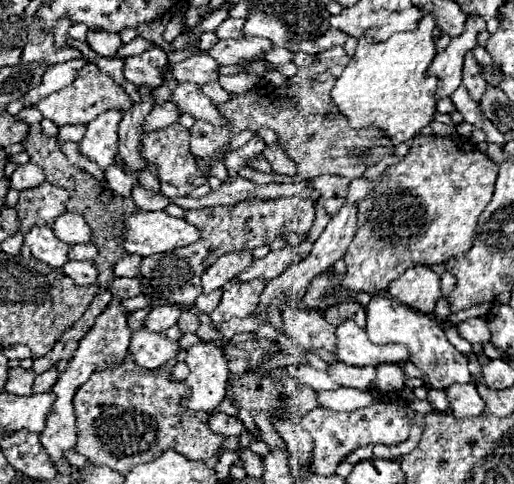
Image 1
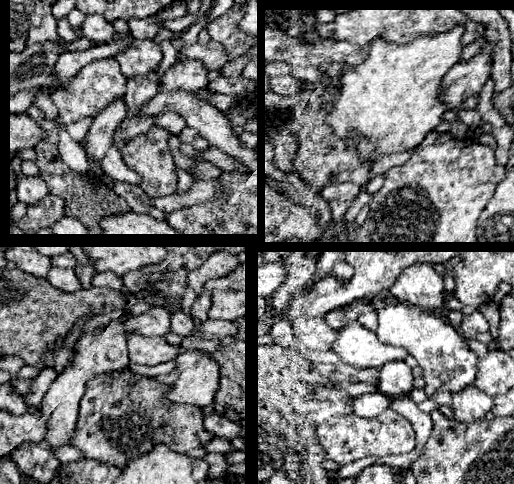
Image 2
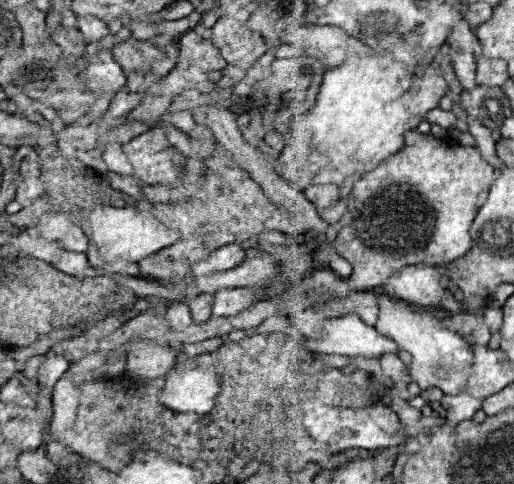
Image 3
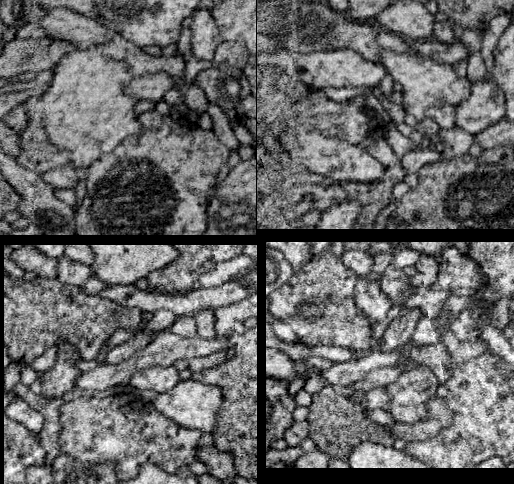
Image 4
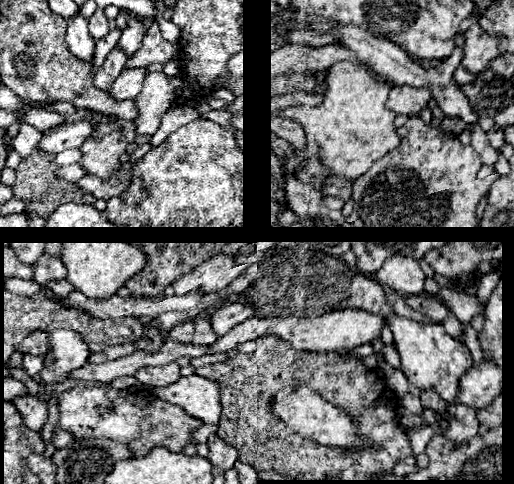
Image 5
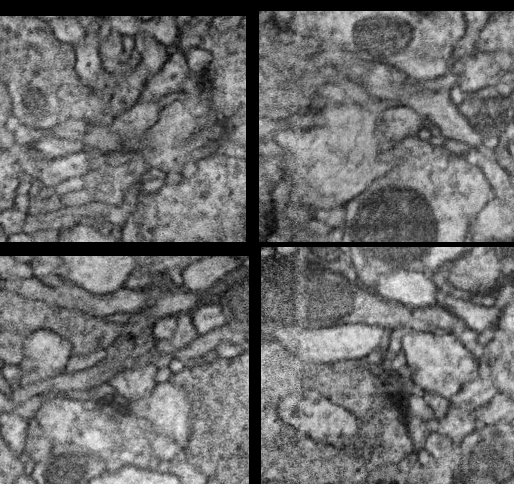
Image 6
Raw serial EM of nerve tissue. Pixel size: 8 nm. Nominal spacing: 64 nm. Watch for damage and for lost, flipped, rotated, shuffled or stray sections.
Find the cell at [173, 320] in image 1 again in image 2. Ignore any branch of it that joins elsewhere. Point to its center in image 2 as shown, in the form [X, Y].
[154, 323]

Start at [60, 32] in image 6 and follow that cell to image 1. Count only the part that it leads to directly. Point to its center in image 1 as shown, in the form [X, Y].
[106, 44]

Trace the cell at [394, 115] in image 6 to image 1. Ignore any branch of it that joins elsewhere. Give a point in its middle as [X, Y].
[448, 65]

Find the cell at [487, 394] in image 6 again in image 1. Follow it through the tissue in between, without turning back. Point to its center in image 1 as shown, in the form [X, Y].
[500, 374]

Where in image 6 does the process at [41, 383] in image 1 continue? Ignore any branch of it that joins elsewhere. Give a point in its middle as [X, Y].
[45, 354]

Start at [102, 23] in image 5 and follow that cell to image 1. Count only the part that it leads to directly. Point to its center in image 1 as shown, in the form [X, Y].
[147, 70]

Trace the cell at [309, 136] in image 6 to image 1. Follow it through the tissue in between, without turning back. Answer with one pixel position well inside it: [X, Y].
[389, 87]

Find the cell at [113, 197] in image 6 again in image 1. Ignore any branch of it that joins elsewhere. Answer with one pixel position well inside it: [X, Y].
[179, 173]

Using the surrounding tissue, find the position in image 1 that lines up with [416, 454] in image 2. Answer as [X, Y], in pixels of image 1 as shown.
[408, 451]

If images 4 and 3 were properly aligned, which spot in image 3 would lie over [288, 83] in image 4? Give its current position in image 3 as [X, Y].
[292, 350]

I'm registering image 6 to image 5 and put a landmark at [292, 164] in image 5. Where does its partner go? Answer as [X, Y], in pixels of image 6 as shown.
[280, 189]

